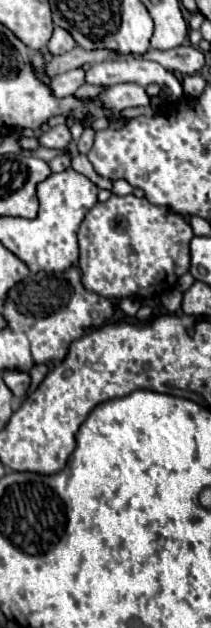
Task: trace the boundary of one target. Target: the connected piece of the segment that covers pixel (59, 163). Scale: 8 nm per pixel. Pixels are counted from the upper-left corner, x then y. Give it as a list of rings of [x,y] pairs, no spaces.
[[[57,155],[57,157],[49,163],[49,167],[51,167],[53,173],[61,173],[61,171],[69,169],[69,167],[71,167],[71,155]]]

